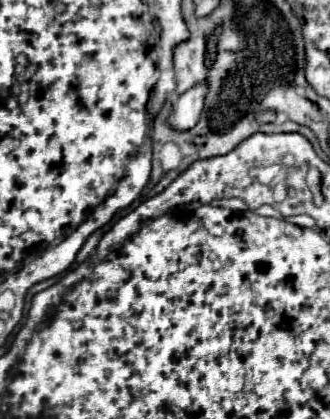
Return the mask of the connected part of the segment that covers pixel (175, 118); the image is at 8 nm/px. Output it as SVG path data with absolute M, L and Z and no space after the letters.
M196 85L192 89L188 89L186 93L182 93L174 103L172 103L172 111L168 115L168 125L174 131L188 131L198 123L202 105L204 105L204 95L206 95L206 87L204 85Z

